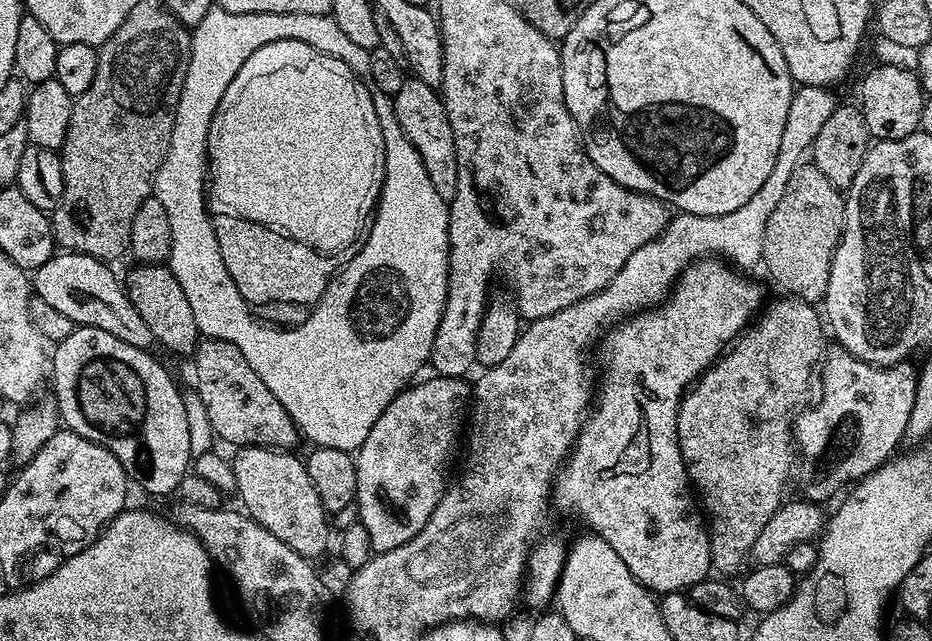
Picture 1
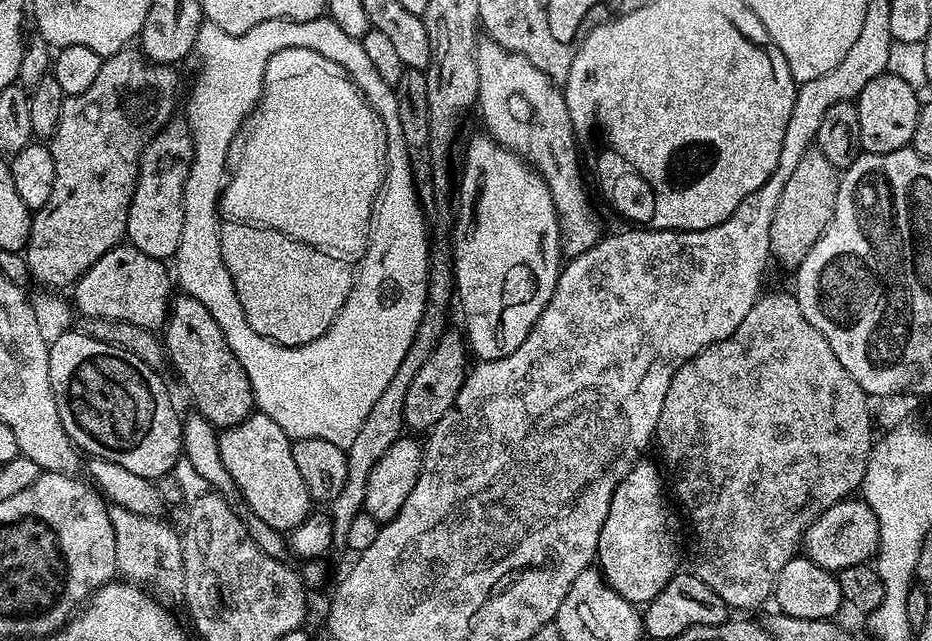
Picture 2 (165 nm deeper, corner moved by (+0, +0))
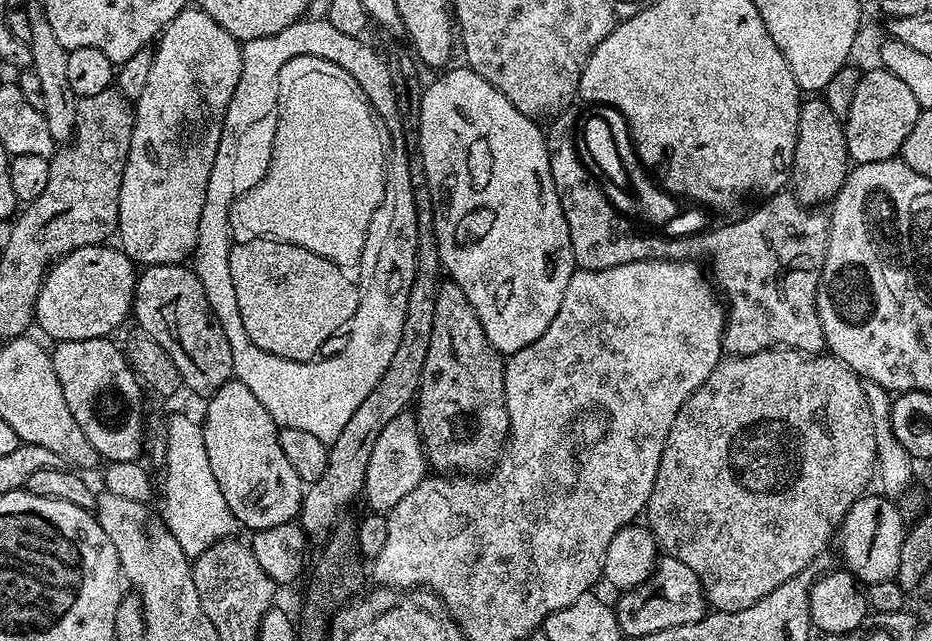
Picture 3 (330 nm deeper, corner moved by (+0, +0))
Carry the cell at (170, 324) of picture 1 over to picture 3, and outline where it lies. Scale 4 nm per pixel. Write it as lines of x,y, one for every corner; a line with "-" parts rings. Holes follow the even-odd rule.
104,244
82,246
66,254
48,269
40,293
36,299
35,323
52,339
85,340
86,338
108,338
115,328
124,324
124,319
133,315
132,302
136,298
137,265
119,247
108,248

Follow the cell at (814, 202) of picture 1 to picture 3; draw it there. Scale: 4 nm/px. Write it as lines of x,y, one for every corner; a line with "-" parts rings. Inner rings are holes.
808,98
801,103
798,138
794,146
790,188
801,204
824,206
835,200
850,171
848,147
842,118
826,106
823,98

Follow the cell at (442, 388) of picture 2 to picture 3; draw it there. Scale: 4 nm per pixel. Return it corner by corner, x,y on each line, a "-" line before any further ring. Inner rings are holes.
405,410
397,417
391,418
378,436
378,442
371,451
370,462
366,467
362,500
369,504
371,511
376,514
391,512
414,486
424,481
426,475
426,457
424,455
424,443
420,441
420,431
416,425
415,415

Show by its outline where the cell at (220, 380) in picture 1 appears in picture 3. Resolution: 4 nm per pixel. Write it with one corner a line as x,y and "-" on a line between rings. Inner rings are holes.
150,264
137,275
136,298
132,302
134,320
137,320
139,331
150,334
170,358
174,358
174,366
178,366
180,383
185,389
197,392
201,398
207,398
217,392
227,381
233,379
232,355
230,342
226,342
226,334
222,334
222,326
218,318
210,310
210,302
206,302
206,290
202,290
202,282
198,282
195,272
184,264

